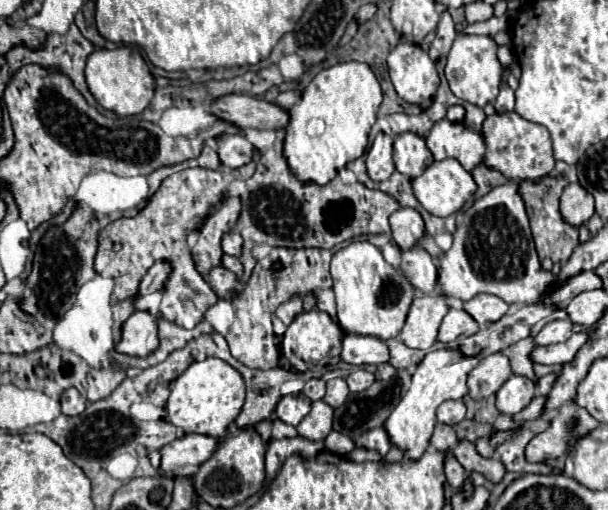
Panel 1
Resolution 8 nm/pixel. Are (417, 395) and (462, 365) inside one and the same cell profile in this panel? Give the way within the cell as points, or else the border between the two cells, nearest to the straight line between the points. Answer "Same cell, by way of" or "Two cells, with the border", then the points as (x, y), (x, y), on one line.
Same cell, by way of (429, 391)

